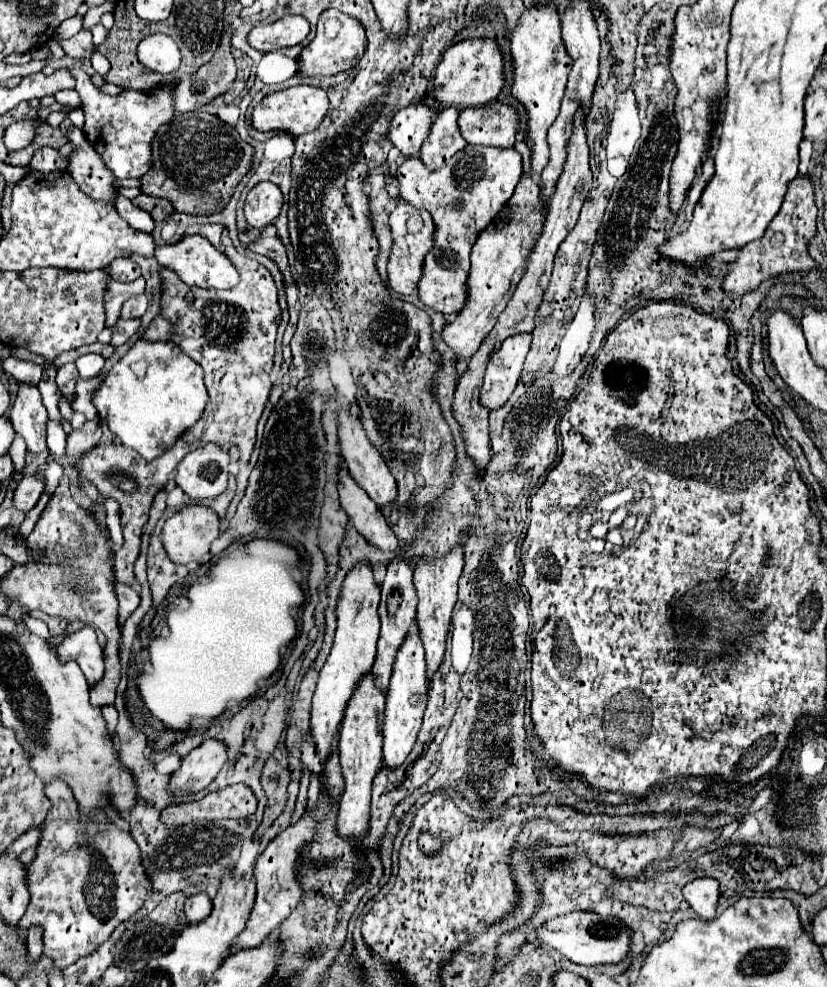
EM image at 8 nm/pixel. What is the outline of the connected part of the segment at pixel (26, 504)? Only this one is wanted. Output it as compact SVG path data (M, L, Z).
M23 475L15 487L15 497L13 497L13 505L19 511L29 511L35 507L37 499L43 493L43 483L35 477L35 475Z

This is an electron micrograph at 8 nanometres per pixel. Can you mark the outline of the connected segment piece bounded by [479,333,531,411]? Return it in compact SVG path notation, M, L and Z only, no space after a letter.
M531 333L517 335L515 339L507 339L507 343L503 343L495 357L491 357L491 363L487 365L485 373L485 383L479 395L479 403L483 407L495 411L507 403L507 399L517 387L529 345Z

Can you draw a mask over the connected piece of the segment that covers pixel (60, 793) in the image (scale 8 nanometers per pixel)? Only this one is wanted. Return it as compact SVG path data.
M51 781L45 783L45 795L51 799L53 807L47 813L47 819L39 825L39 841L35 849L35 857L27 869L27 889L31 895L29 907L19 921L19 933L27 931L31 925L43 927L43 955L55 961L59 969L65 969L73 965L79 957L95 951L111 933L113 929L127 921L131 915L139 911L139 907L147 901L147 895L151 895L151 883L147 875L143 875L143 867L139 863L139 847L131 833L113 821L103 811L91 811L89 821L81 823L81 813L77 807L77 801L63 781Z

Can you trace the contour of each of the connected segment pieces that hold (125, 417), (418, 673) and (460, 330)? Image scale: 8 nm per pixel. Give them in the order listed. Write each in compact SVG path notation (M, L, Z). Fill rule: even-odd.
M139 337L111 367L93 403L113 435L147 461L159 457L173 441L195 425L207 403L203 369L187 357L175 341L147 341Z
M413 627L401 647L397 649L391 685L387 691L387 709L385 709L385 725L383 725L383 765L393 769L399 767L413 749L417 733L421 729L423 711L427 705L427 669L425 669L425 649L419 639L419 629Z
M523 141L515 143L515 149L523 155L523 179L519 181L515 195L503 207L503 213L511 217L509 223L499 223L483 231L473 245L471 251L471 271L467 275L467 301L465 307L443 327L441 337L447 347L453 351L457 363L467 363L479 349L481 341L489 335L495 325L495 319L511 299L511 291L515 291L515 283L519 283L519 275L523 275L523 263L527 259L527 251L535 245L539 231L543 229L543 217L547 211L539 205L539 187L529 173L529 147Z

